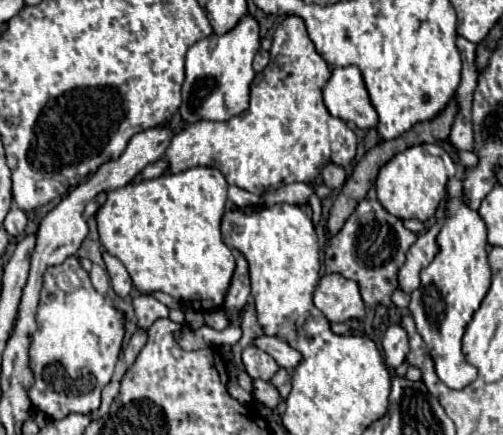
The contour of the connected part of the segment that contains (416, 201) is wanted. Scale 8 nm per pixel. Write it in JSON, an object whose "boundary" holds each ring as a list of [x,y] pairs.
{"boundary":[[[417,144],[395,154],[385,166],[381,166],[375,184],[377,198],[389,214],[401,220],[417,218],[425,222],[437,212],[441,200],[445,198],[445,184],[449,178],[455,176],[455,172],[457,172],[455,162],[451,160],[451,156],[445,152],[443,146]]]}

